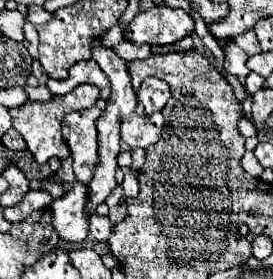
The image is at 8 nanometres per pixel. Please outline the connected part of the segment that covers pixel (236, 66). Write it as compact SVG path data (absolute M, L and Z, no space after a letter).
M230 39L228 43L222 43L222 49L224 49L224 55L226 55L226 61L224 61L224 69L240 79L244 79L250 69L246 67L246 59L248 55L244 55L244 51L240 51L240 47Z

